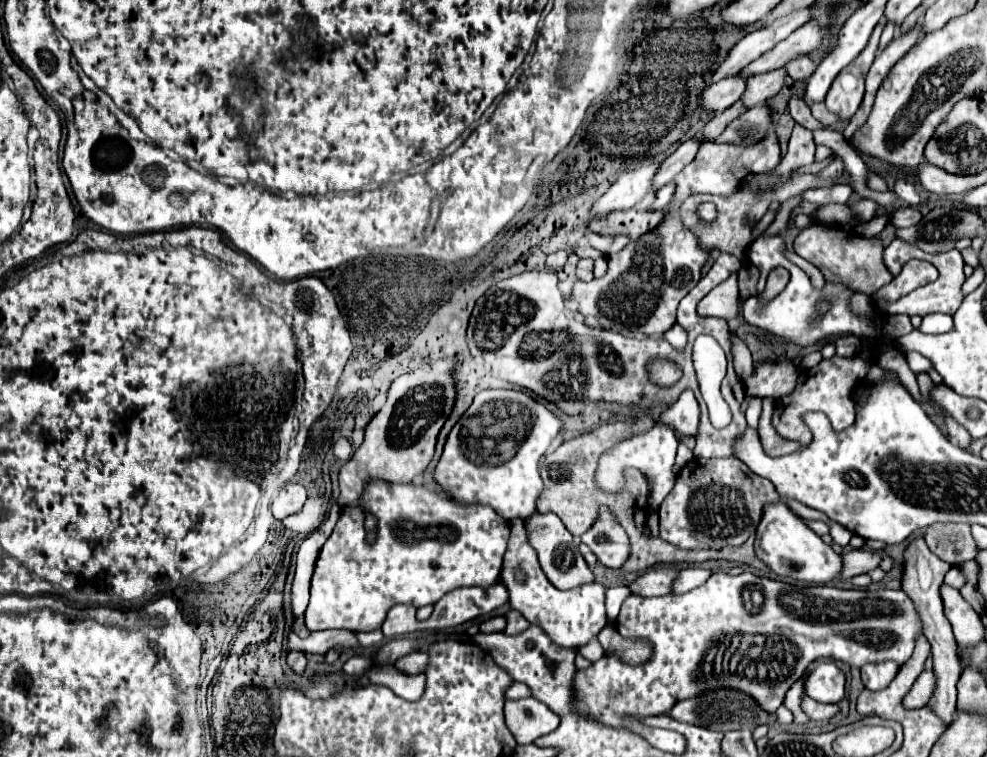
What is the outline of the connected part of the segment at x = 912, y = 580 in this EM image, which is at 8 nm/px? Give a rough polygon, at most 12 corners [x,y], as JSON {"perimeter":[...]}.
{"perimeter":[[923,537],[903,553],[901,589],[931,643],[929,707],[949,725],[961,663],[939,587],[951,569]]}

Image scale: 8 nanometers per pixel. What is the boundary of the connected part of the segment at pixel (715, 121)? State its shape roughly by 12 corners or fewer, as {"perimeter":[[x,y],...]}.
{"perimeter":[[737,101],[715,117],[701,131],[703,143],[715,141],[721,131],[745,111]]}

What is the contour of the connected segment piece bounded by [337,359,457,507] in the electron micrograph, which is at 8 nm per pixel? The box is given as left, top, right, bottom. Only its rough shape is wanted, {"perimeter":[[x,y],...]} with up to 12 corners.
{"perimeter":[[453,361],[391,383],[339,471],[341,507],[369,481],[411,483],[457,395]]}

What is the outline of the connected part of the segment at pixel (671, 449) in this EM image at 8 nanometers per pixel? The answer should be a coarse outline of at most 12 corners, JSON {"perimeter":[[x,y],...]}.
{"perimeter":[[665,425],[621,441],[599,459],[597,487],[621,491],[623,469],[649,483],[649,505],[671,493],[679,439]]}

